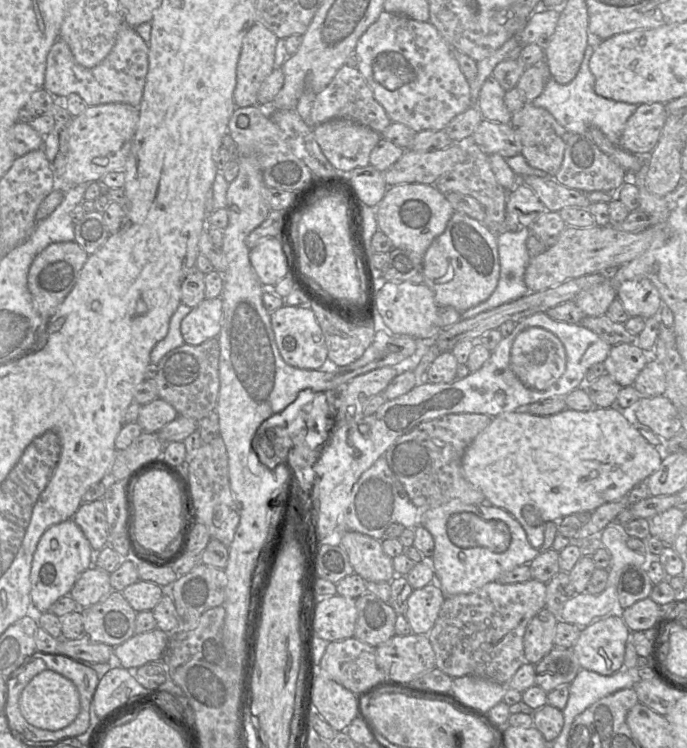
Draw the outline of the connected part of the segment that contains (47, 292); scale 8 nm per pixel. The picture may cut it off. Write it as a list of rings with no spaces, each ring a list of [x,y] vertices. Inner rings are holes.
[[[70,241],[51,243],[34,258],[27,276],[28,289],[32,295],[33,306],[42,318],[48,320],[56,313],[73,289],[88,256],[76,241]]]

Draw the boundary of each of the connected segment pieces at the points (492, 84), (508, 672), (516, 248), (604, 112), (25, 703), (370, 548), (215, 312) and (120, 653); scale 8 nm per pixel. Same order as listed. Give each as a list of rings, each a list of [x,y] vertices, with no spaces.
[[[488,77],[483,83],[478,96],[478,109],[482,119],[510,124],[512,113],[504,103],[506,91],[493,77]]]
[[[530,579],[526,582],[487,583],[467,594],[446,596],[433,628],[427,634],[435,654],[435,667],[451,678],[474,676],[506,685],[517,670],[526,663],[523,637],[530,620],[546,602],[546,583]]]
[[[523,227],[517,231],[506,231],[497,235],[500,264],[497,287],[487,300],[461,313],[459,321],[472,318],[481,312],[494,309],[530,293],[524,282],[525,271],[531,258],[526,247],[529,234],[529,228]]]
[[[588,44],[579,70],[573,80],[567,84],[559,84],[550,77],[542,93],[532,103],[549,111],[568,134],[584,134],[589,128],[596,127],[613,144],[618,146],[625,124],[638,105],[614,101],[595,93],[595,78],[589,68],[589,61],[593,52],[593,46]]]
[[[49,669],[35,675],[22,690],[19,709],[24,719],[42,730],[60,730],[70,725],[80,712],[80,696],[76,686],[63,675]]]
[[[348,531],[341,533],[341,546],[348,554],[354,573],[365,581],[391,582],[396,576],[393,558],[384,552],[381,540]]]
[[[221,297],[205,298],[192,308],[181,322],[181,333],[186,344],[199,345],[218,338],[222,327],[223,307]]]
[[[155,629],[134,634],[113,648],[114,660],[129,671],[154,660],[161,660],[169,639],[169,633]]]

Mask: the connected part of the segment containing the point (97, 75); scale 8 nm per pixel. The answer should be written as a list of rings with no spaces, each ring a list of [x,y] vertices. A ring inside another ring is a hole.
[[[123,23],[120,27],[115,44],[106,58],[94,68],[79,65],[67,45],[58,38],[47,55],[44,89],[54,99],[64,100],[70,94],[78,94],[87,106],[105,103],[125,103],[138,107],[141,103],[146,75],[148,72],[148,44],[136,33],[133,27]]]

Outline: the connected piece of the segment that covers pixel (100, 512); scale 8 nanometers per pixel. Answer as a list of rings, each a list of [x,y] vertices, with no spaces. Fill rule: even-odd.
[[[103,499],[83,502],[73,520],[83,531],[95,552],[109,545],[108,522]]]

